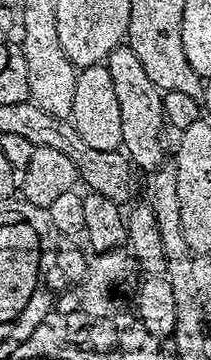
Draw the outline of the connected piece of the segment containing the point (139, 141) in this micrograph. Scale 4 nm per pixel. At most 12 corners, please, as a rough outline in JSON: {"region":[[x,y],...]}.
{"region":[[126,44],[107,55],[122,149],[140,171],[163,158],[164,91]]}

